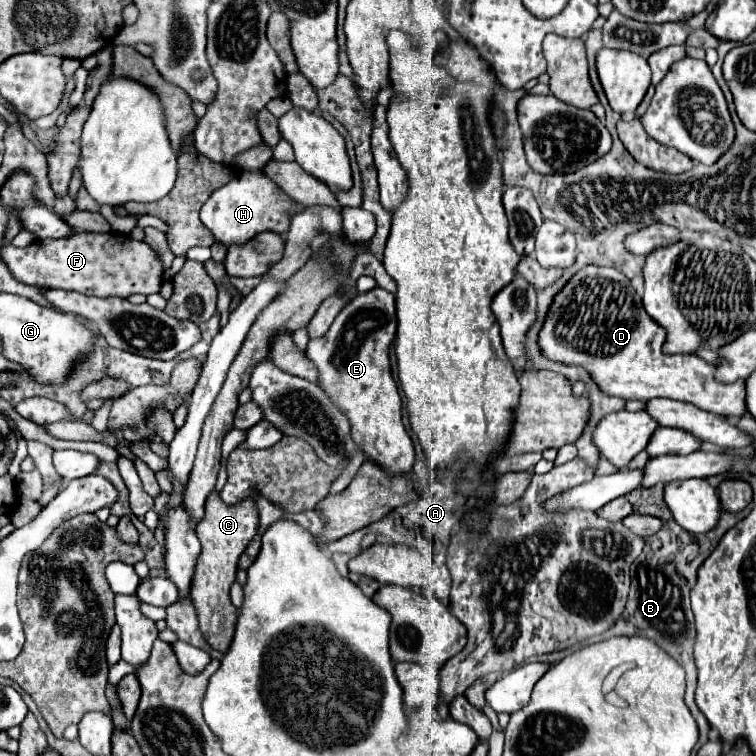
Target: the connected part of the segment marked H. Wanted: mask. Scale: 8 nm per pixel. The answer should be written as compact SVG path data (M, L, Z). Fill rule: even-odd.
M245 172L235 174L231 182L217 188L213 196L209 196L209 200L201 208L201 222L213 232L217 242L223 242L225 246L243 244L265 230L285 234L289 228L291 210L295 208L297 202L291 196L287 196L267 174Z

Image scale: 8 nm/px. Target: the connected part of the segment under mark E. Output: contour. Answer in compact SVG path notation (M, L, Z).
M373 288L369 292L359 292L335 318L331 328L319 340L309 340L307 358L315 362L319 370L319 386L331 396L331 400L347 414L351 422L351 434L355 444L365 452L367 458L375 460L383 468L393 474L407 474L413 468L415 446L409 438L403 418L401 418L401 396L397 384L391 376L389 366L389 348L395 340L397 332L397 316L395 316L395 296L383 288Z

